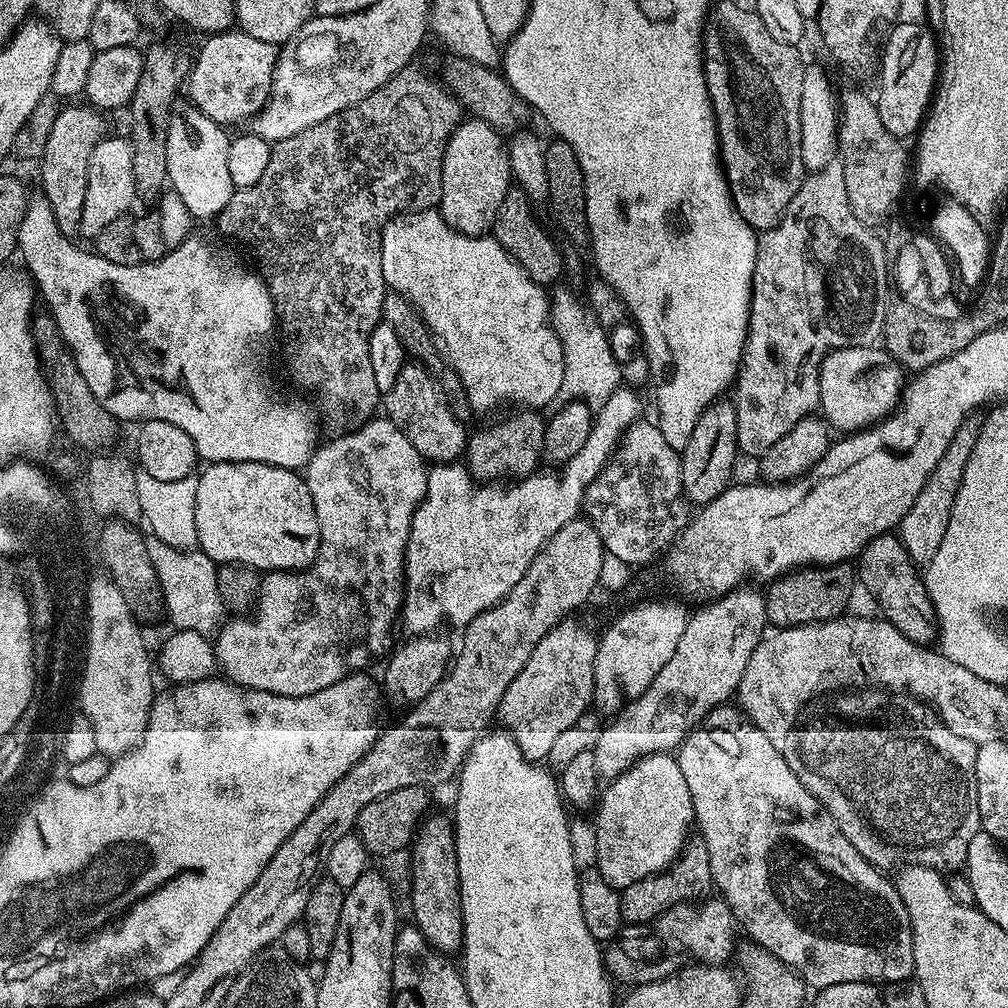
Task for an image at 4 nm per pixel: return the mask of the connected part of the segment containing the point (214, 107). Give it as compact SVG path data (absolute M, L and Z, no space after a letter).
M239 30L213 32L195 53L192 69L186 81L187 99L206 118L221 126L236 124L239 120L251 121L264 107L272 89L276 69L277 45L250 38L250 34Z

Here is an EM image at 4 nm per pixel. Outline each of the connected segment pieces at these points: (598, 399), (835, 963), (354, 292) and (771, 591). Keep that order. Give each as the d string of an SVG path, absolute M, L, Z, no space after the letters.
M556 286L550 292L552 329L556 331L562 342L564 355L562 390L558 390L556 400L560 402L582 400L587 408L598 410L606 406L610 394L614 394L622 387L620 364L616 361L615 354L612 353L614 348L610 343L609 333L604 333L595 324L597 321L590 315L585 301L581 297L579 300L576 296L577 293L571 287L566 292L561 292Z
M721 706L712 712L707 712L704 719L693 728L692 733L685 738L675 753L678 766L682 766L682 774L686 777L686 787L690 789L690 798L694 802L695 825L699 835L704 837L706 848L710 854L710 870L712 883L721 892L722 898L732 908L732 914L737 921L748 931L747 939L761 948L777 956L786 966L790 966L804 980L809 989L819 990L826 986L834 986L838 982L871 982L877 986L893 984L899 980L907 980L913 975L914 966L914 938L912 937L912 923L910 914L898 894L895 883L887 880L881 869L875 868L869 860L862 858L858 850L850 842L842 830L838 830L838 822L802 786L800 776L790 770L783 751L777 741L772 740L762 730L752 725L752 721L736 706Z
M409 66L398 70L398 74L394 74L394 78L390 78L378 90L374 90L366 98L362 98L362 102L358 102L354 106L350 106L346 110L342 110L338 114L334 114L330 118L326 118L324 122L318 122L316 126L310 126L308 130L302 130L300 134L294 134L292 138L285 140L277 140L272 144L272 153L270 154L270 162L266 165L266 170L262 173L262 178L258 178L258 182L254 182L254 186L246 186L245 188L235 189L232 197L226 206L220 211L218 223L225 228L232 236L237 236L246 247L252 251L252 256L256 259L255 267L258 269L259 275L262 277L265 288L270 290L272 295L272 307L275 315L278 317L278 332L284 335L284 352L289 356L288 368L292 371L292 376L304 388L317 388L320 391L320 404L328 412L333 412L334 415L340 416L343 412L361 412L361 417L368 418L373 415L372 412L377 411L378 405L382 400L382 393L378 390L378 382L374 382L374 370L370 367L370 350L368 349L368 333L374 330L376 324L381 323L382 320L382 302L384 301L384 294L386 285L384 282L384 275L382 274L382 258L380 257L380 230L388 223L394 216L399 216L405 212L426 212L435 209L440 203L440 195L442 194L442 158L446 154L446 142L450 138L450 134L455 130L457 124L462 119L462 109L460 101L444 87L439 79L436 80L428 72L423 72L417 66Z
M845 562L797 568L771 581L764 592L769 625L777 629L797 628L803 624L817 624L845 615L849 611L848 603L852 600L852 580L854 584L853 565Z

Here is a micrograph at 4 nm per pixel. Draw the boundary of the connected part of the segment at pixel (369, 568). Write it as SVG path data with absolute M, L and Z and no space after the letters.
M368 418L363 421L357 432L348 432L345 436L336 436L329 444L321 443L313 452L306 465L306 479L310 498L314 498L314 514L318 514L318 530L320 531L320 545L314 562L303 570L294 572L269 572L261 579L260 596L256 599L254 615L251 618L232 618L215 633L214 647L216 663L219 671L233 684L242 688L253 688L255 692L269 692L279 696L305 696L314 694L323 688L334 686L336 682L359 673L375 656L385 655L384 647L392 636L392 623L397 623L400 614L400 605L404 603L404 555L406 542L410 534L410 522L417 506L426 494L428 468L423 456L414 450L410 438L394 426L394 422L387 418Z

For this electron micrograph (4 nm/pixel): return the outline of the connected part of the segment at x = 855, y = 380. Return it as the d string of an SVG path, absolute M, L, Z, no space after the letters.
M880 346L839 348L820 364L820 408L827 423L833 429L841 428L844 434L871 428L885 416L893 415L905 387L905 369Z

